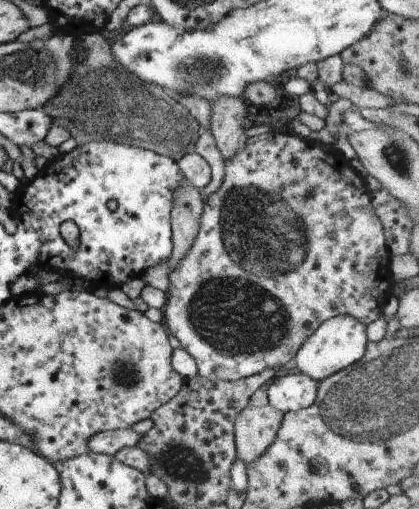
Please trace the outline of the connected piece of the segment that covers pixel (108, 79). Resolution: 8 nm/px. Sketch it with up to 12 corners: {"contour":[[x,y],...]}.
{"contour":[[89,55],[42,107],[79,145],[104,140],[179,162],[201,126],[112,57]]}

